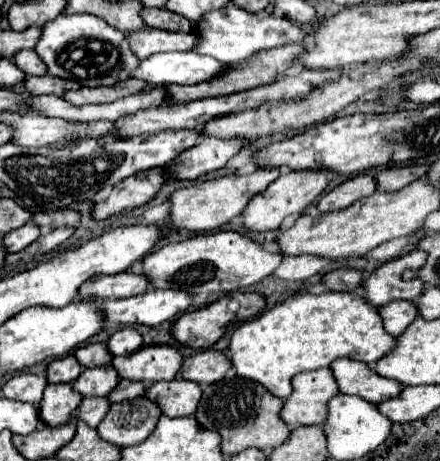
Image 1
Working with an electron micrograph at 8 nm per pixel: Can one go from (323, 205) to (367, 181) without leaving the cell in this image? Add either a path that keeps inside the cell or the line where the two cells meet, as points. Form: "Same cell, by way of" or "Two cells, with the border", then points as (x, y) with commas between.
Same cell, by way of (343, 189)

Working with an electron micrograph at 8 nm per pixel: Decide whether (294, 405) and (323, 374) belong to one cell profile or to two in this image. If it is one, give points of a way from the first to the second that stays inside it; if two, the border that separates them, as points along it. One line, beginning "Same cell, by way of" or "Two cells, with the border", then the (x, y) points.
Same cell, by way of (304, 392), (315, 386)

